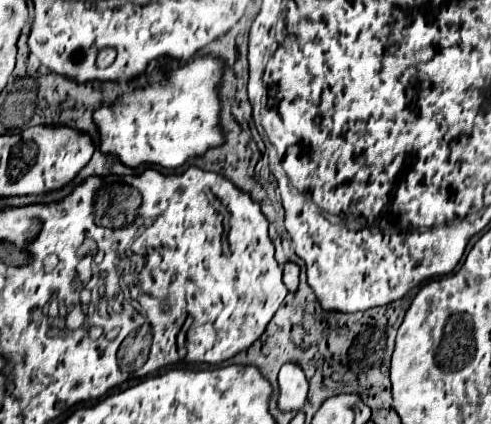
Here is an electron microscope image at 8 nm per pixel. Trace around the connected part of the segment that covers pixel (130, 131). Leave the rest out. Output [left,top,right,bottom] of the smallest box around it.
[95,55,225,169]

